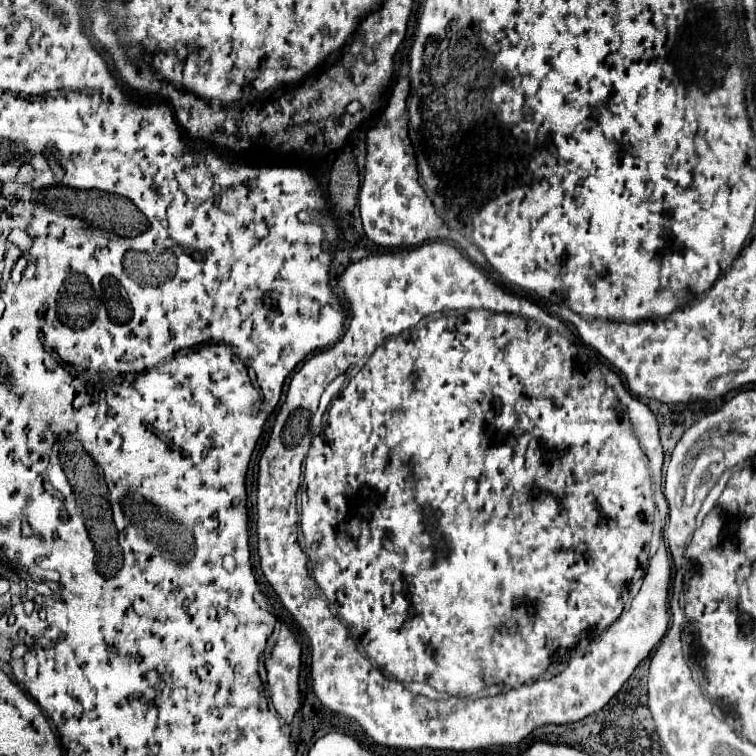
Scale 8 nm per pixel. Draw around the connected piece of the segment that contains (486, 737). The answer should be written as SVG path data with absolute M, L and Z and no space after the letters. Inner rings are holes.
M429 242L429 244L425 244L425 246L419 246L419 248L413 248L413 250L401 250L401 252L391 252L391 254L377 254L377 256L369 256L369 258L363 258L363 260L359 260L359 262L353 262L353 264L349 264L349 266L347 266L347 268L345 268L345 272L343 272L343 274L341 274L341 276L339 276L339 288L341 288L341 290L343 290L343 296L345 296L345 304L347 304L347 310L349 310L349 328L347 328L347 330L345 330L345 334L343 334L343 336L341 336L341 340L339 340L339 342L337 342L337 344L333 344L333 346L329 346L329 348L325 348L325 350L321 350L321 352L317 352L317 354L313 354L313 356L311 356L311 358L309 358L309 360L305 360L305 364L303 364L303 366L301 366L301 368L299 368L299 370L297 370L297 372L295 372L295 376L293 376L293 378L291 378L291 382L289 382L289 390L287 390L287 398L285 398L285 404L283 404L283 406L281 406L281 408L279 408L279 412L277 412L277 418L275 418L275 426L273 426L273 432L271 432L271 436L269 436L269 442L267 442L267 448L265 448L265 450L263 450L263 454L261 454L261 460L259 460L259 488L257 488L257 534L259 534L259 556L261 556L261 564L263 564L263 566L261 566L261 570L263 570L263 574L265 574L265 578L267 578L267 580L269 580L269 584L271 584L271 586L273 586L273 590L275 590L275 592L277 592L277 596L279 596L279 598L281 598L281 602L283 602L283 606L285 606L285 608L287 608L287 610L289 610L289 612L291 612L291 614L293 614L293 618L295 618L295 622L297 622L297 624L299 624L299 626L301 626L301 628L303 628L303 630L305 630L305 634L307 634L307 638L309 638L309 642L311 642L311 652L313 652L313 656L311 656L311 680L313 680L313 694L315 694L315 696L317 696L317 698L319 698L319 700L321 700L321 704L323 704L323 706L325 706L325 708L329 708L329 710L333 710L333 712L337 712L337 714L343 714L343 716L347 716L347 718L353 718L353 720L355 720L355 722L359 722L359 724L361 724L361 728L363 728L363 730L365 730L365 732L367 732L367 734L369 734L369 736L371 736L371 738L373 738L373 740L375 740L375 742L379 742L379 744L385 744L385 746L393 746L393 748L433 748L433 750L477 750L477 748L489 748L489 746L501 746L501 744L517 744L517 742L519 742L519 740L523 740L523 738L525 738L525 736L527 736L527 734L531 734L531 732L533 732L533 730L535 730L535 728L539 728L539 726L545 726L545 724L569 724L569 722L577 722L577 720L583 720L583 718L587 718L587 716L589 716L589 714L595 714L595 712L599 712L599 710L601 710L601 708L603 708L603 706L605 706L605 704L607 704L607 702L609 702L609 700L611 700L611 698L613 698L613 696L615 696L615 694L617 694L617 692L619 692L619 690L621 690L621 686L623 686L623 684L625 684L625 682L627 682L627 680L629 680L629 676L631 676L631 674L633 674L633 670L635 670L635 668L637 668L637 666L639 666L639 662L641 662L641 660L645 660L645 658L647 658L647 656L649 656L649 652L651 652L651 650L653 650L653 648L655 648L655 646L657 646L657 644L659 644L659 640L661 640L661 638L663 638L663 634L665 634L665 632L667 632L667 624L669 624L669 608L667 608L667 588L669 588L669 580L671 580L671 564L669 564L669 556L667 556L667 550L665 550L665 544L664 544L664 542L662 542L662 543L661 543L661 545L660 545L660 546L659 546L659 549L658 549L658 550L657 550L657 554L655 554L655 556L653 556L653 558L650 558L650 556L649 556L649 543L650 543L650 540L651 540L651 537L652 537L652 533L653 533L653 518L654 518L654 517L655 517L655 515L656 515L656 513L658 513L658 514L659 514L659 516L660 516L660 517L661 517L661 518L665 518L665 517L666 517L666 516L667 516L667 515L668 515L668 513L669 513L669 506L668 506L668 503L667 503L667 501L666 501L666 498L665 498L665 496L664 496L664 494L663 494L663 489L662 489L662 466L663 466L663 462L664 462L664 451L663 451L663 448L662 448L662 445L661 445L661 442L660 442L660 436L659 436L659 424L658 424L658 421L657 421L657 419L656 419L656 417L655 417L655 415L654 415L654 414L653 414L653 412L652 412L652 411L651 411L651 410L650 410L650 409L649 409L649 408L648 408L648 406L647 406L647 405L645 405L645 404L644 404L644 403L642 403L642 402L641 402L641 401L640 401L640 400L639 400L639 399L638 399L638 398L636 398L636 397L635 397L635 396L633 396L633 395L632 395L632 394L631 394L631 393L630 393L630 392L629 392L629 390L628 390L628 389L627 389L627 388L626 388L626 387L625 387L625 385L624 385L624 383L623 383L623 381L622 381L622 380L621 380L621 378L620 378L620 377L619 377L619 376L618 376L618 375L617 375L617 374L616 374L616 373L615 373L615 372L613 372L613 371L611 371L611 370L607 370L607 372L608 372L608 373L602 373L602 371L601 371L601 368L599 368L599 358L597 358L597 354L595 354L595 352L593 352L593 350L589 350L589 352L587 352L587 348L585 348L585 346L583 346L583 344L581 344L581 342L577 342L577 340L573 340L573 338L565 338L565 336L563 336L563 334L559 334L559 332L555 332L555 330L559 330L559 328L565 328L565 326L563 326L563 324L561 324L561 322L557 322L557 320L555 320L555 318L553 318L553 316L549 316L549 314L547 314L547 312L543 312L543 310L541 310L541 308L539 308L539 306L535 306L535 304L531 304L531 302L529 302L529 300L523 300L523 298L517 298L517 296L514 296L514 295L513 295L513 294L511 294L511 293L508 293L508 292L506 292L506 291L505 291L505 290L504 290L504 289L503 289L503 288L502 288L502 287L500 287L500 286L498 286L498 285L497 285L497 284L496 284L496 283L494 283L494 282L493 282L493 281L492 281L492 280L491 280L491 279L490 279L490 278L489 278L489 277L488 277L488 276L487 276L487 274L486 274L486 273L485 273L485 272L484 272L484 271L483 271L483 270L481 270L481 269L479 269L479 268L478 268L478 267L477 267L477 266L475 266L475 265L474 265L474 264L471 264L471 262L469 262L469 260L467 260L467 258L465 258L465 256L463 256L463 254L461 254L461 252L459 252L459 250L457 250L457 248L455 248L455 246L451 246L451 244L443 244L443 242ZM531 316L533 316L533 318L537 318L537 320L541 320L541 322L545 322L545 324L547 324L547 326L553 326L553 330L549 330L549 328L545 328L545 326L543 326L543 324L539 324L539 322L537 322L537 320L533 320L533 318L531 318ZM356 365L358 365L358 371L359 371L359 372L357 372L357 374L353 374L353 378L351 378L351 380L349 380L349 384L347 384L347 386L345 386L345 388L343 388L343 385L344 385L344 381L345 381L345 378L346 378L346 375L345 375L345 374L343 374L343 372L346 372L346 371L347 371L347 370L348 370L348 368L349 368L349 367L351 367L351 366L356 366ZM332 400L333 400L333 406L331 406L331 408L333 408L333 410L331 410L331 412L327 412L327 416L329 416L329 418L327 418L327 422L325 422L325 424L323 424L323 426L321 426L321 428L319 428L319 430L317 430L317 434L315 434L315 436L313 436L313 432L312 432L312 431L311 431L311 425L318 425L318 424L319 424L319 423L320 423L320 420L321 420L321 418L322 418L322 415L323 415L323 414L324 414L324 413L325 413L325 412L326 412L326 411L327 411L327 410L328 410L328 409L327 409L327 408L328 408L328 407L329 407L329 406L330 406L330 404L331 404L331 402L332 402ZM303 458L305 458L305 474L303 474L303 478L299 478L299 474L301 474L301 462L303 462ZM549 664L551 664L551 665L553 665L553 666L555 666L555 669L556 669L556 672L555 672L555 673L557 673L557 676L553 676L553 678L551 678L551 673L550 673L550 665L549 665Z

